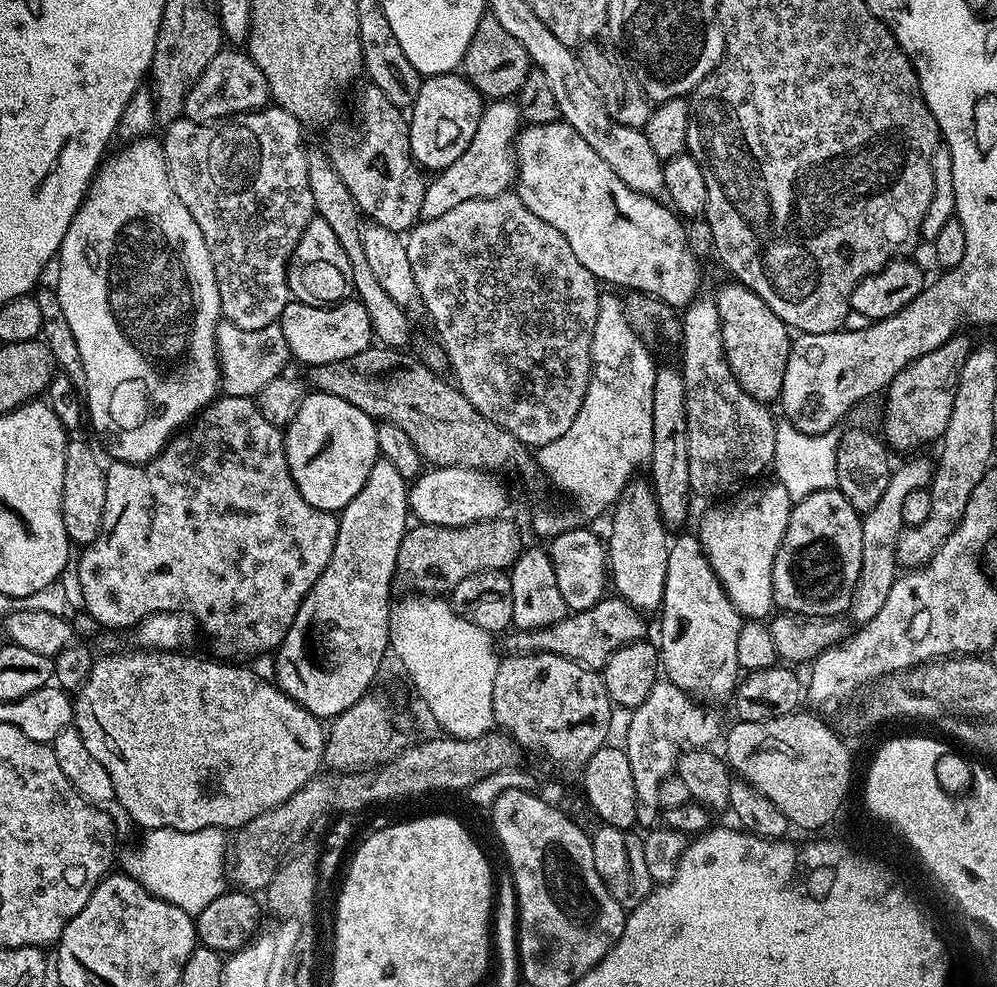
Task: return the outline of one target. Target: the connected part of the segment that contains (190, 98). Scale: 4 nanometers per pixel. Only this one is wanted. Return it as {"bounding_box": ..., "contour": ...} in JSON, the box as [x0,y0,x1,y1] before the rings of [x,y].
{"bounding_box":[183,50,271,124],"contour":[[[222,50],[202,70],[198,82],[185,92],[183,115],[195,124],[206,124],[225,118],[236,118],[245,112],[258,112],[271,99],[269,83],[262,70],[244,50]]]}

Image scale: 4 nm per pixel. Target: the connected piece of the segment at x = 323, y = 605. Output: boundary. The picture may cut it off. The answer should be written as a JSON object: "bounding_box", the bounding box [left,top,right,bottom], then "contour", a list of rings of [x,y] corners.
{"bounding_box":[274,458,410,718],"contour":[[[378,458],[374,462],[374,466],[370,470],[370,478],[366,478],[366,486],[362,486],[362,490],[358,490],[358,494],[338,516],[338,534],[334,542],[334,554],[330,554],[330,562],[328,568],[322,570],[322,574],[318,578],[316,585],[308,592],[308,597],[302,602],[302,606],[298,610],[298,614],[294,618],[294,622],[290,626],[288,633],[284,635],[284,641],[280,643],[279,648],[275,649],[276,656],[276,676],[274,675],[274,683],[277,688],[282,689],[286,695],[292,700],[298,701],[308,712],[321,718],[336,717],[344,710],[349,710],[355,703],[359,702],[377,682],[376,675],[380,672],[380,663],[384,660],[384,655],[389,655],[390,641],[388,639],[388,621],[392,619],[392,605],[394,603],[394,595],[392,596],[392,580],[397,579],[396,563],[398,562],[398,550],[402,546],[402,537],[410,527],[410,509],[408,503],[409,481],[402,478],[402,474],[398,474],[398,469],[383,458]]]}

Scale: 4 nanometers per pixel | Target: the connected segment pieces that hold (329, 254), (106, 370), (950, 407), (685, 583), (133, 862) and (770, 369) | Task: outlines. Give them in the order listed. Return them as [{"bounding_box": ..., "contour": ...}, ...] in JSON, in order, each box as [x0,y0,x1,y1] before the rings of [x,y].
[{"bounding_box":[288,218,353,306],"contour":[[[313,218],[288,259],[288,291],[301,304],[331,306],[353,295],[352,267],[346,250],[338,243],[334,230],[322,219]]]},{"bounding_box":[54,138,222,464],"contour":[[[141,138],[133,140],[131,143],[125,143],[120,149],[121,152],[113,151],[101,163],[100,167],[96,169],[96,175],[92,178],[92,184],[88,187],[88,195],[84,197],[84,201],[80,204],[80,209],[74,214],[74,218],[70,222],[70,226],[66,230],[66,238],[60,243],[60,250],[58,253],[58,265],[60,264],[60,277],[54,283],[54,291],[58,302],[62,306],[62,312],[68,322],[70,322],[70,330],[74,330],[74,338],[78,342],[78,354],[82,358],[82,366],[86,370],[86,386],[83,391],[86,393],[86,416],[92,424],[101,432],[102,435],[108,439],[108,448],[113,453],[111,454],[115,459],[125,460],[131,464],[144,464],[148,460],[153,460],[157,454],[163,450],[164,445],[181,431],[199,413],[200,409],[211,404],[213,400],[217,399],[218,393],[222,388],[222,381],[220,379],[220,357],[216,354],[216,325],[220,323],[222,317],[220,314],[220,295],[218,294],[218,282],[214,274],[214,266],[210,258],[210,250],[206,246],[206,238],[202,238],[202,230],[198,230],[198,222],[194,222],[194,218],[190,214],[190,210],[182,202],[182,198],[178,198],[178,194],[172,185],[172,179],[168,173],[168,163],[164,157],[164,146],[159,139]]]},{"bounding_box":[883,341,966,452],"contour":[[[948,341],[930,354],[922,354],[917,360],[911,360],[893,378],[886,389],[888,397],[884,400],[883,439],[891,449],[908,452],[919,444],[930,440],[939,441],[950,422],[954,410],[956,383],[959,380],[960,365],[966,362],[965,352],[952,352]]]},{"bounding_box":[658,536,742,701],"contour":[[[688,536],[682,537],[677,544],[675,541],[668,549],[664,603],[658,612],[660,663],[663,671],[668,671],[667,679],[693,697],[705,701],[724,700],[727,696],[729,699],[738,687],[736,672],[741,671],[738,662],[738,630],[742,617],[724,593],[724,587],[707,556],[698,552],[696,556],[695,551],[693,537],[691,540]]]},{"bounding_box":[122,828,226,918],"contour":[[[153,828],[143,835],[144,845],[125,858],[122,868],[152,895],[178,906],[187,916],[195,918],[214,898],[226,891],[225,829],[203,828],[183,832],[173,828]]]},{"bounding_box":[714,282,794,405],"contour":[[[739,282],[724,284],[714,299],[720,315],[720,329],[724,343],[724,357],[728,359],[730,370],[750,398],[759,404],[771,405],[781,399],[783,390],[783,374],[786,372],[788,356],[794,351],[794,343],[788,335],[788,325],[766,306],[766,302],[758,294],[754,294],[746,285]]]}]

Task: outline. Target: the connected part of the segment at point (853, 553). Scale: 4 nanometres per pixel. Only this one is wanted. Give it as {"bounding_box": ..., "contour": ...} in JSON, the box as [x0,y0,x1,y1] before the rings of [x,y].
{"bounding_box":[772,488,864,618],"contour":[[[836,488],[793,503],[772,571],[772,599],[777,609],[805,618],[836,616],[851,609],[864,557],[861,521],[861,513]]]}

